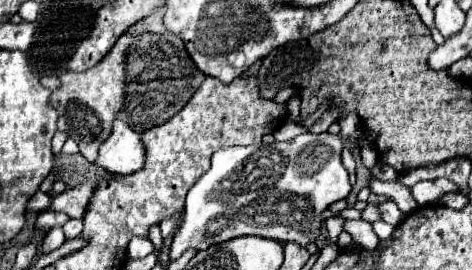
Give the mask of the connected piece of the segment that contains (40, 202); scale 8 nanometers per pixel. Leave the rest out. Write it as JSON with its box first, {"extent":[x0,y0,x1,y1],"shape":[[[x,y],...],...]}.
{"extent":[28,192,50,212],"shape":[[[38,192],[38,194],[34,194],[34,196],[30,198],[30,202],[28,202],[28,210],[30,210],[30,212],[38,212],[38,210],[44,210],[46,206],[50,206],[50,203],[50,196],[46,196],[44,192]]]}

